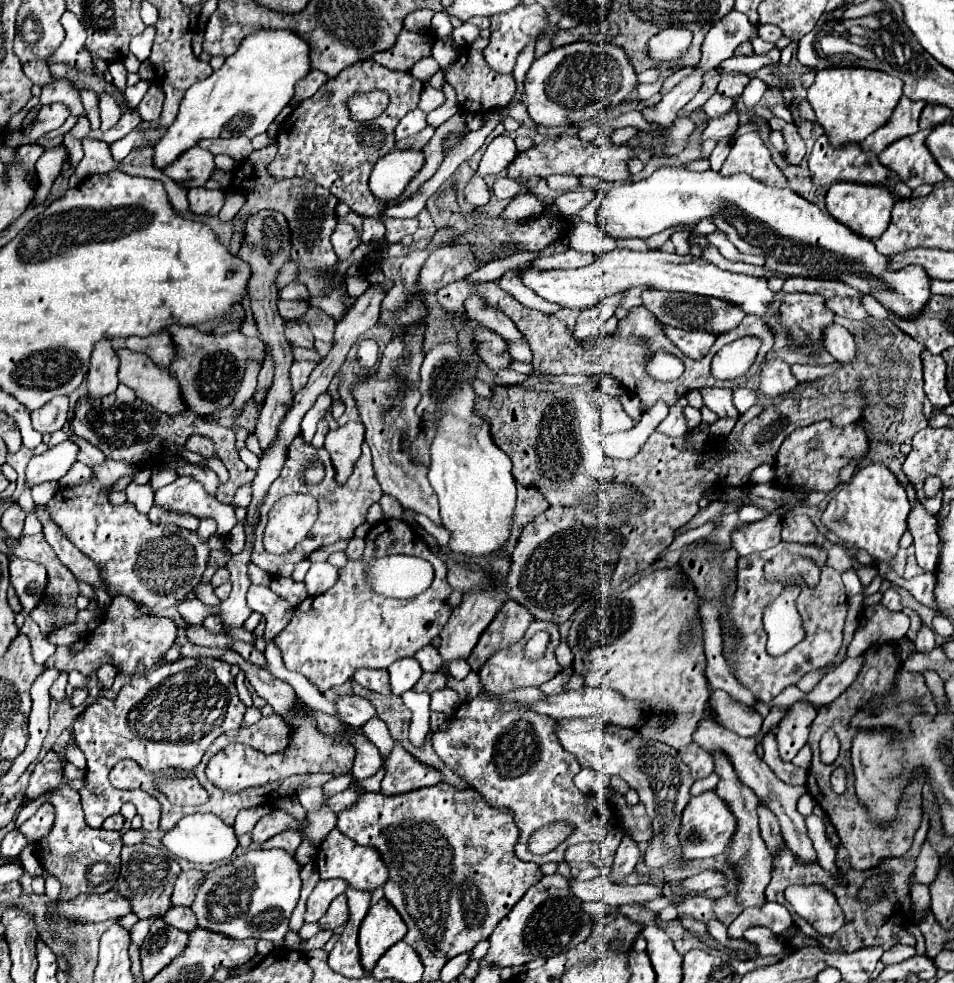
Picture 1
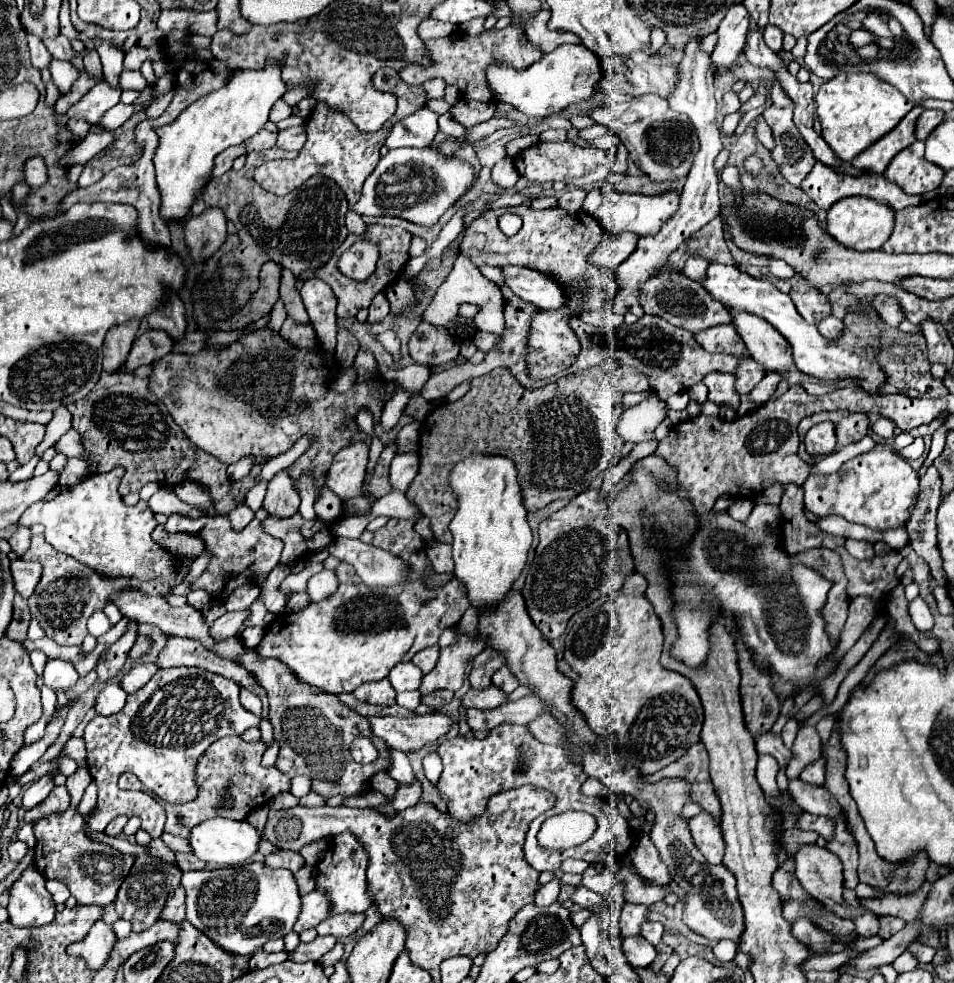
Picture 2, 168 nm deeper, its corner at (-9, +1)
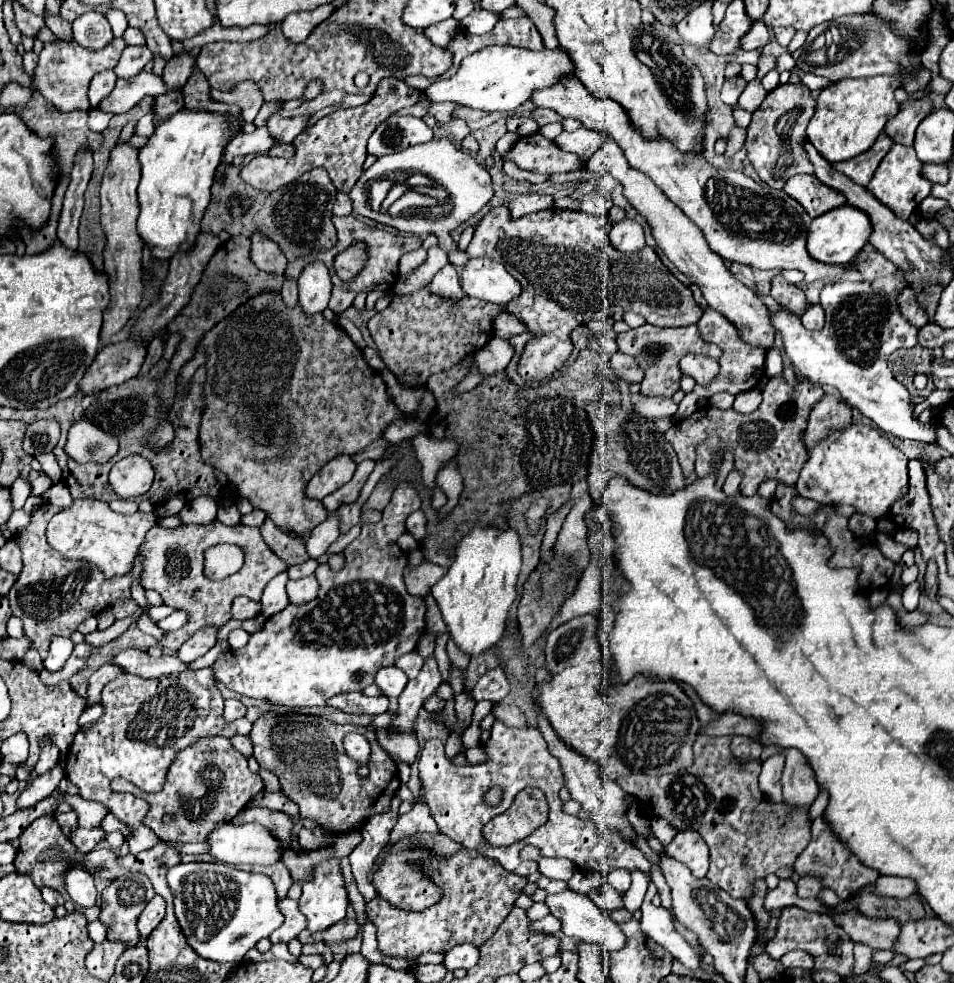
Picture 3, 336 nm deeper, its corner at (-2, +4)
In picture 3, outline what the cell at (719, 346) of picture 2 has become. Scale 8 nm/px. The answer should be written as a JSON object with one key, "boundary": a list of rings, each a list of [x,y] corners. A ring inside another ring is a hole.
{"boundary":[[[706,308],[704,314],[702,314],[702,318],[700,318],[700,322],[698,322],[698,328],[700,328],[700,334],[702,334],[702,338],[704,338],[706,342],[714,342],[714,344],[720,346],[720,350],[722,350],[722,356],[720,356],[722,376],[716,376],[716,378],[714,378],[710,384],[706,384],[706,386],[698,386],[698,384],[696,384],[694,390],[688,392],[688,394],[682,398],[680,408],[678,408],[676,416],[674,416],[676,422],[688,418],[688,416],[698,408],[696,402],[698,402],[700,398],[710,398],[710,396],[716,394],[716,392],[728,392],[728,394],[734,394],[734,396],[736,396],[736,394],[742,394],[742,392],[748,392],[748,390],[756,388],[756,386],[760,384],[760,380],[764,378],[764,354],[766,354],[766,350],[764,350],[762,346],[752,346],[752,344],[744,342],[744,340],[740,338],[740,334],[738,334],[736,326],[734,326],[728,318],[724,318],[720,312],[716,312],[716,310],[712,310],[712,308]]]}

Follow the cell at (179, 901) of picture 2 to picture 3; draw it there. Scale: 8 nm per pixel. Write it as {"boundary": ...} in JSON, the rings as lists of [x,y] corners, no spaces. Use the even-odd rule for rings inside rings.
{"boundary":[[[154,896],[154,898],[146,904],[146,908],[144,908],[142,914],[138,916],[138,924],[136,924],[142,938],[146,938],[146,936],[158,926],[158,922],[160,922],[162,916],[164,916],[164,912],[166,912],[166,904],[164,904],[164,900],[162,900],[160,896]]]}

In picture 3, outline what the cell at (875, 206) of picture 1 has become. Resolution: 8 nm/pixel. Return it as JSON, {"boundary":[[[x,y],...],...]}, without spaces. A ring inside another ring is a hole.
{"boundary":[[[842,206],[834,208],[818,218],[812,220],[808,228],[808,242],[806,250],[810,252],[810,258],[824,262],[824,264],[848,264],[858,256],[862,246],[870,238],[870,220],[866,220],[866,214],[860,212],[854,206]]]}

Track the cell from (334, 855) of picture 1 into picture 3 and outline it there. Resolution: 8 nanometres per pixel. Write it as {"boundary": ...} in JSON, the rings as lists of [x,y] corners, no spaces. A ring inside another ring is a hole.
{"boundary":[[[338,858],[324,860],[316,868],[312,882],[304,884],[302,898],[298,902],[300,912],[308,920],[310,932],[322,932],[346,916],[348,894],[344,890],[344,880],[340,876]]]}

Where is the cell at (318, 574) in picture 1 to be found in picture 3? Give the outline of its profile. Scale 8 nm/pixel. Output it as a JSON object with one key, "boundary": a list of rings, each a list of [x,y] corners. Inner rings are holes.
{"boundary":[[[306,576],[306,578],[300,578],[300,580],[290,580],[286,584],[286,590],[288,590],[288,598],[292,604],[306,604],[310,600],[314,600],[314,596],[318,594],[318,580],[316,576]]]}

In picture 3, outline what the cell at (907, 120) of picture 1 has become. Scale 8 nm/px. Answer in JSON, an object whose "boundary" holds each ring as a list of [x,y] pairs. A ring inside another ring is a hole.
{"boundary":[[[882,134],[878,136],[874,148],[870,148],[870,152],[864,152],[862,156],[856,156],[854,160],[846,160],[846,164],[832,164],[832,168],[836,172],[842,172],[844,176],[848,176],[852,182],[866,186],[868,180],[874,176],[874,170],[878,168],[880,160],[886,156],[886,152],[890,150],[894,142]]]}

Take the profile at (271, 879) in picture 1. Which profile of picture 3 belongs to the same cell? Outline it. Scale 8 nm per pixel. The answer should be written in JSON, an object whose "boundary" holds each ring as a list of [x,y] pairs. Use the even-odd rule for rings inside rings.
{"boundary":[[[202,862],[178,864],[168,870],[168,886],[174,894],[174,910],[190,948],[206,960],[242,962],[258,940],[268,938],[280,924],[274,884],[264,874],[250,874],[236,868],[206,870]]]}

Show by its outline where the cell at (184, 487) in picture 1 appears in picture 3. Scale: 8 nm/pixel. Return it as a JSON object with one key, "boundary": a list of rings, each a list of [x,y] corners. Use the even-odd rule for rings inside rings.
{"boundary":[[[218,520],[210,524],[188,524],[174,530],[154,526],[148,530],[144,544],[138,548],[138,556],[142,560],[142,576],[140,584],[146,590],[156,590],[166,606],[182,610],[188,614],[188,622],[172,634],[166,634],[158,640],[158,646],[178,650],[188,638],[192,638],[198,630],[208,626],[222,628],[230,620],[230,606],[236,596],[248,596],[254,602],[260,602],[260,596],[266,584],[280,572],[288,568],[284,560],[280,560],[272,550],[268,550],[266,542],[260,536],[258,528],[250,528],[244,524],[226,526]],[[214,544],[236,544],[244,552],[244,566],[238,574],[232,574],[224,580],[210,580],[204,576],[204,550]]]}

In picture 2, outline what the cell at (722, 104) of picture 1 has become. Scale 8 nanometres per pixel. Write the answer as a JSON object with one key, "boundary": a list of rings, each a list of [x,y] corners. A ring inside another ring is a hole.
{"boundary":[[[727,91],[727,93],[723,95],[723,107],[721,107],[723,115],[735,113],[739,107],[741,107],[741,103],[739,103],[739,99],[737,99],[737,93],[733,93],[733,91]]]}

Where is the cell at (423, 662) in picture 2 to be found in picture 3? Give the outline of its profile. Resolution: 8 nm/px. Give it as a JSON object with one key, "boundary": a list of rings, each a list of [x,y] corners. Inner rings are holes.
{"boundary":[[[408,652],[408,654],[404,654],[404,656],[400,656],[396,660],[396,666],[400,670],[404,670],[404,674],[408,678],[416,678],[418,672],[420,672],[420,668],[422,668],[422,664],[424,664],[424,660],[416,652]]]}

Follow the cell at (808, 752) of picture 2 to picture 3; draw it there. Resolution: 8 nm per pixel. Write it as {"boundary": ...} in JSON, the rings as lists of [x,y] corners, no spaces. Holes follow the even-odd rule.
{"boundary":[[[786,750],[786,768],[782,774],[782,788],[784,788],[784,802],[790,808],[806,808],[818,796],[818,786],[814,780],[814,772],[802,760],[798,750]]]}

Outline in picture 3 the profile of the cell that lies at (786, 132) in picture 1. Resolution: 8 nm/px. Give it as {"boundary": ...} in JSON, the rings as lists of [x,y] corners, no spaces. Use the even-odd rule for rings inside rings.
{"boundary":[[[780,84],[760,104],[760,108],[752,114],[752,122],[748,126],[746,138],[746,154],[758,172],[760,180],[770,188],[780,190],[788,178],[796,174],[814,174],[814,166],[808,160],[804,142],[806,142],[806,126],[814,114],[816,102],[810,90],[800,84]]]}

